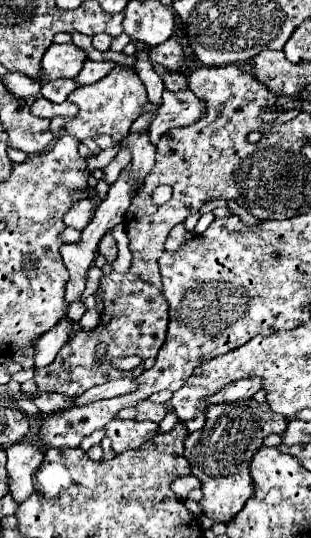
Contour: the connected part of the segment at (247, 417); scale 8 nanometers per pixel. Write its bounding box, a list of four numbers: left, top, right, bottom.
[184,398,286,522]

